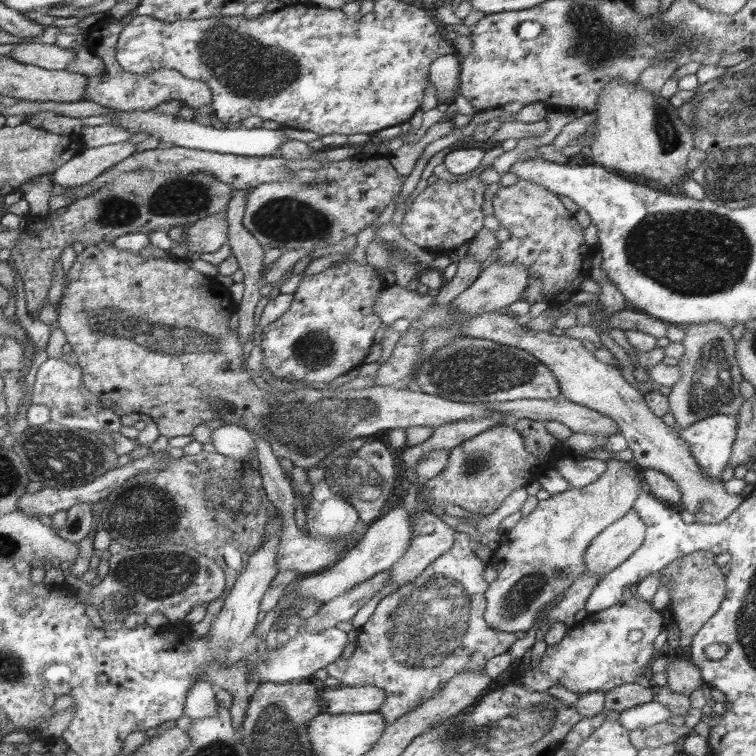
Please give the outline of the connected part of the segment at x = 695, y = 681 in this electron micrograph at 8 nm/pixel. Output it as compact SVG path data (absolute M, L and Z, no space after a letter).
M669 656L670 663L666 667L667 686L672 692L676 694L685 694L690 696L696 689L700 688L702 682L702 675L700 668L692 664L692 660L677 660Z

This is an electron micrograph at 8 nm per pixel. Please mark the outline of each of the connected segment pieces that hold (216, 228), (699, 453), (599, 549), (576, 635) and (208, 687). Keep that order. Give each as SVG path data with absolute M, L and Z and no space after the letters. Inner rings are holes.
M223 213L197 220L188 226L180 242L174 241L174 245L184 244L190 252L216 252L228 243L228 239L228 221Z
M712 415L676 431L690 445L703 471L720 479L720 472L731 458L732 442L738 436L738 419L732 415Z
M631 511L602 532L584 554L584 575L606 575L631 559L646 539L647 524L640 514Z
M630 592L620 603L607 608L606 610L589 613L581 622L576 623L559 644L549 646L540 657L540 664L528 666L528 670L522 672L520 682L524 688L531 689L532 692L544 692L556 684L575 692L584 694L585 692L608 692L619 685L636 683L638 677L644 674L650 677L650 670L646 666L650 664L654 656L654 640L664 628L664 616L652 608L652 601L644 600L643 597L636 596Z
M205 678L195 682L195 686L187 692L185 707L188 718L195 721L216 714L218 701L215 690L215 686Z

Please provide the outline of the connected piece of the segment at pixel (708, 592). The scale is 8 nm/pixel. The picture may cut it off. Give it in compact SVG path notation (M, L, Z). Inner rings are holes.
M700 551L692 552L692 555L682 556L675 563L660 571L660 586L668 585L670 600L665 608L671 608L674 618L670 620L671 632L677 634L679 647L686 648L694 642L695 636L719 611L720 602L723 602L724 594L727 594L727 576L722 574L721 566L716 566L714 553Z

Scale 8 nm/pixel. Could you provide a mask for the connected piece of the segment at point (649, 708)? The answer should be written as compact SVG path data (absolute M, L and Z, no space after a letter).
M654 700L635 706L620 713L620 724L626 725L629 732L642 730L666 721L671 716L671 709Z

